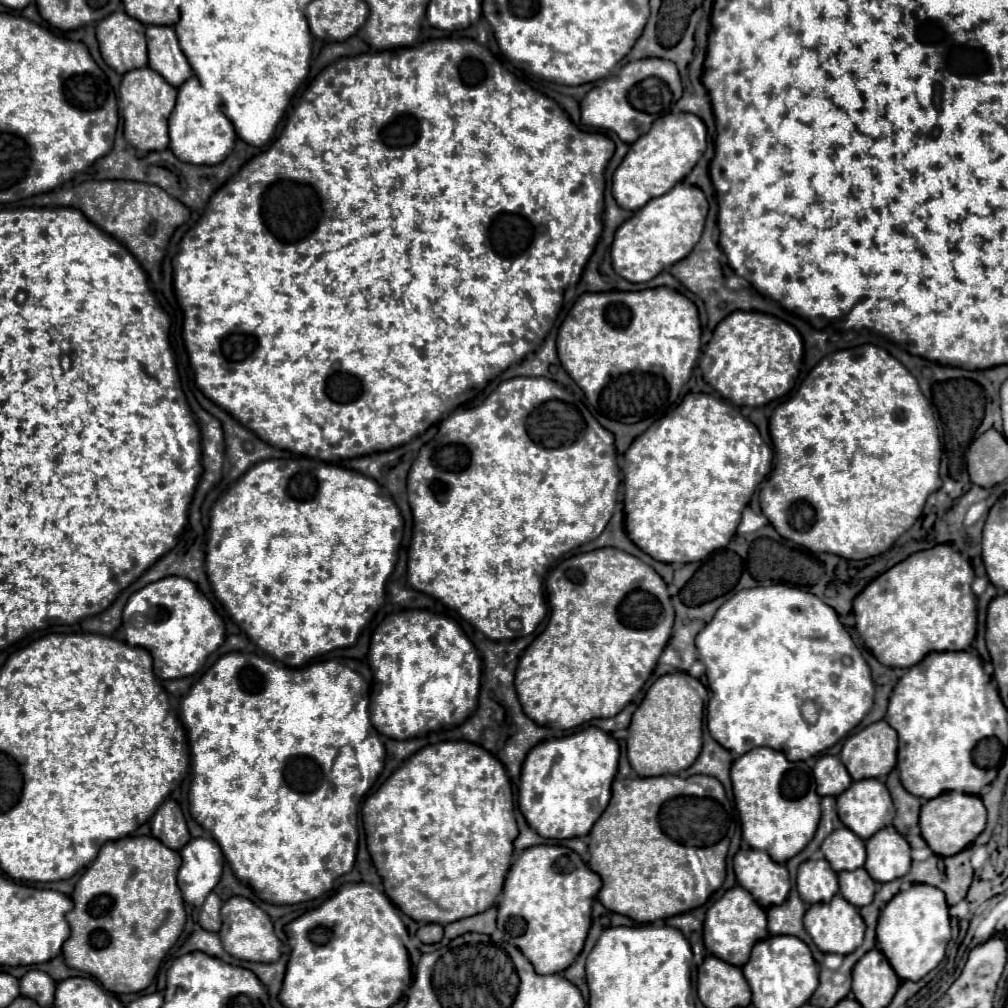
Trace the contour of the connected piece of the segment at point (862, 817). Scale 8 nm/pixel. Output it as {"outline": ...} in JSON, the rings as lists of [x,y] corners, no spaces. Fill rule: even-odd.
{"outline":[[[878,779],[854,781],[836,797],[840,821],[858,837],[868,839],[882,827],[892,825],[894,805],[886,785]]]}

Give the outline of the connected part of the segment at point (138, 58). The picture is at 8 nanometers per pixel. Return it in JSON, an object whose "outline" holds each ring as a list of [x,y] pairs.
{"outline":[[[116,11],[102,19],[96,27],[96,39],[100,43],[102,59],[116,73],[126,73],[138,67],[146,67],[146,37],[144,25],[138,19]]]}

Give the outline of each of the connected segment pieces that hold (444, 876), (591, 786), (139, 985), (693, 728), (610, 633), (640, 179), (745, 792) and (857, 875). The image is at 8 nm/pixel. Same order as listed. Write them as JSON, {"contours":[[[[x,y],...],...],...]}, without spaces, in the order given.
{"contours":[[[[444,741],[416,751],[362,807],[366,843],[386,895],[418,923],[448,925],[490,909],[512,863],[512,843],[518,837],[514,806],[502,763],[476,743]]],[[[586,727],[562,739],[538,743],[538,747],[534,747],[524,761],[518,789],[518,807],[526,817],[528,825],[546,839],[586,837],[610,801],[610,785],[618,771],[619,755],[616,739],[598,727]]],[[[154,837],[104,843],[72,893],[74,909],[66,915],[72,935],[62,945],[66,965],[92,975],[110,993],[144,991],[186,923],[184,899],[176,885],[180,865],[180,853]]],[[[668,673],[658,677],[646,691],[644,701],[632,715],[628,727],[628,761],[638,777],[676,775],[688,769],[702,749],[702,721],[706,687],[688,673]]],[[[614,547],[562,559],[546,577],[550,621],[520,657],[516,693],[524,713],[552,729],[578,727],[590,719],[618,715],[642,689],[662,655],[674,625],[674,607],[662,577],[638,557]]],[[[670,113],[656,119],[650,131],[630,145],[624,161],[614,171],[612,195],[616,203],[622,209],[636,211],[650,199],[668,193],[678,181],[682,181],[706,149],[706,141],[696,135],[696,129],[704,129],[704,123],[692,113]]],[[[756,747],[734,761],[730,777],[736,807],[740,811],[742,837],[752,849],[766,851],[776,863],[786,863],[812,841],[820,821],[820,795],[816,793],[814,775],[806,763],[790,763],[782,751],[770,747]]],[[[854,869],[854,871],[842,871],[838,873],[840,879],[840,895],[854,903],[854,907],[870,905],[874,899],[876,883],[870,879],[866,869]]]]}

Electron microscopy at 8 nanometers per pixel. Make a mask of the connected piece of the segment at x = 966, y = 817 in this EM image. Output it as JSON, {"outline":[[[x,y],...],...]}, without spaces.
{"outline":[[[948,791],[922,805],[920,813],[922,837],[928,843],[928,847],[940,857],[956,855],[962,849],[966,849],[966,845],[970,845],[984,831],[984,827],[986,827],[986,807],[978,795],[962,795],[956,791]]]}

